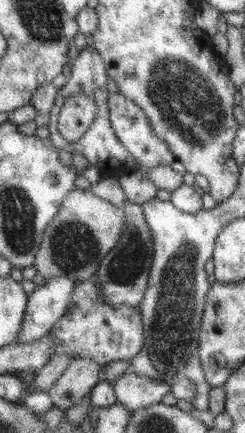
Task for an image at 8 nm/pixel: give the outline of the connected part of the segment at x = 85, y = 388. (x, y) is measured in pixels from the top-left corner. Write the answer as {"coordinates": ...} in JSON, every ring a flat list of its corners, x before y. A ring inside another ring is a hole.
{"coordinates":[[75,358,50,391,55,405,67,411,82,403,102,381,102,366,94,359]]}

